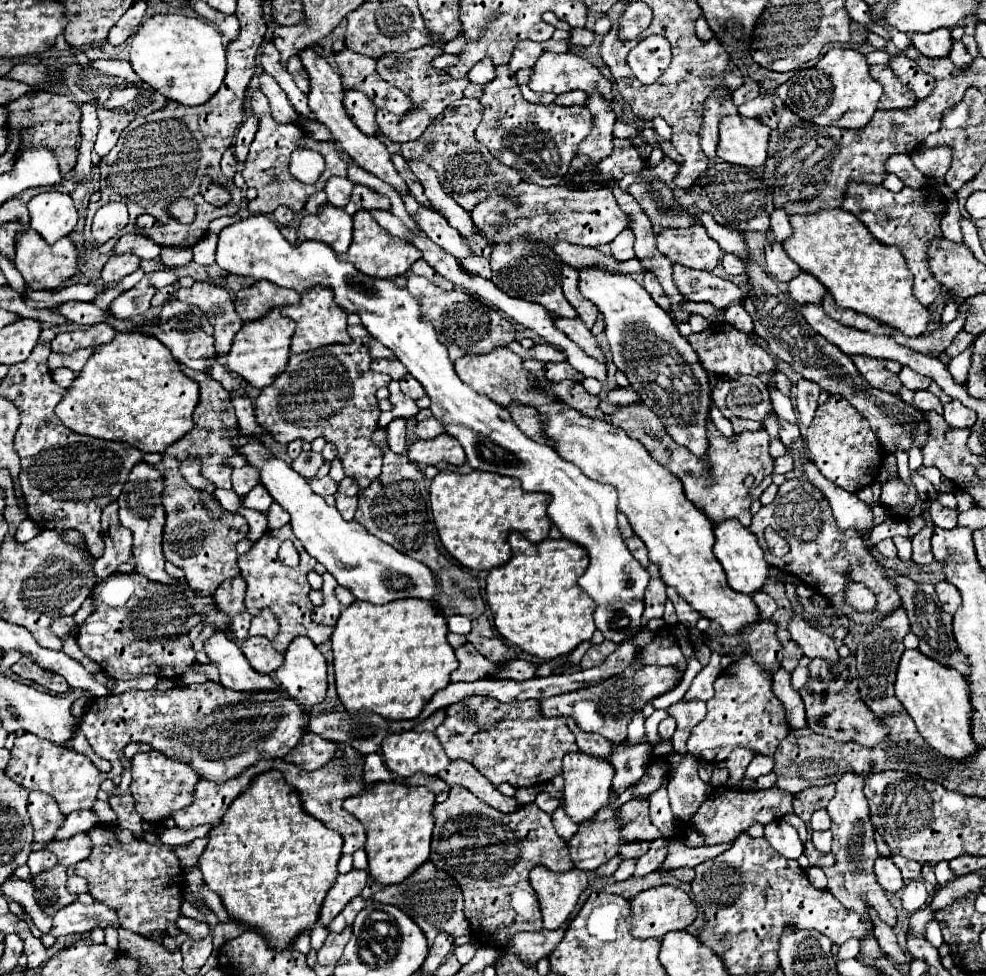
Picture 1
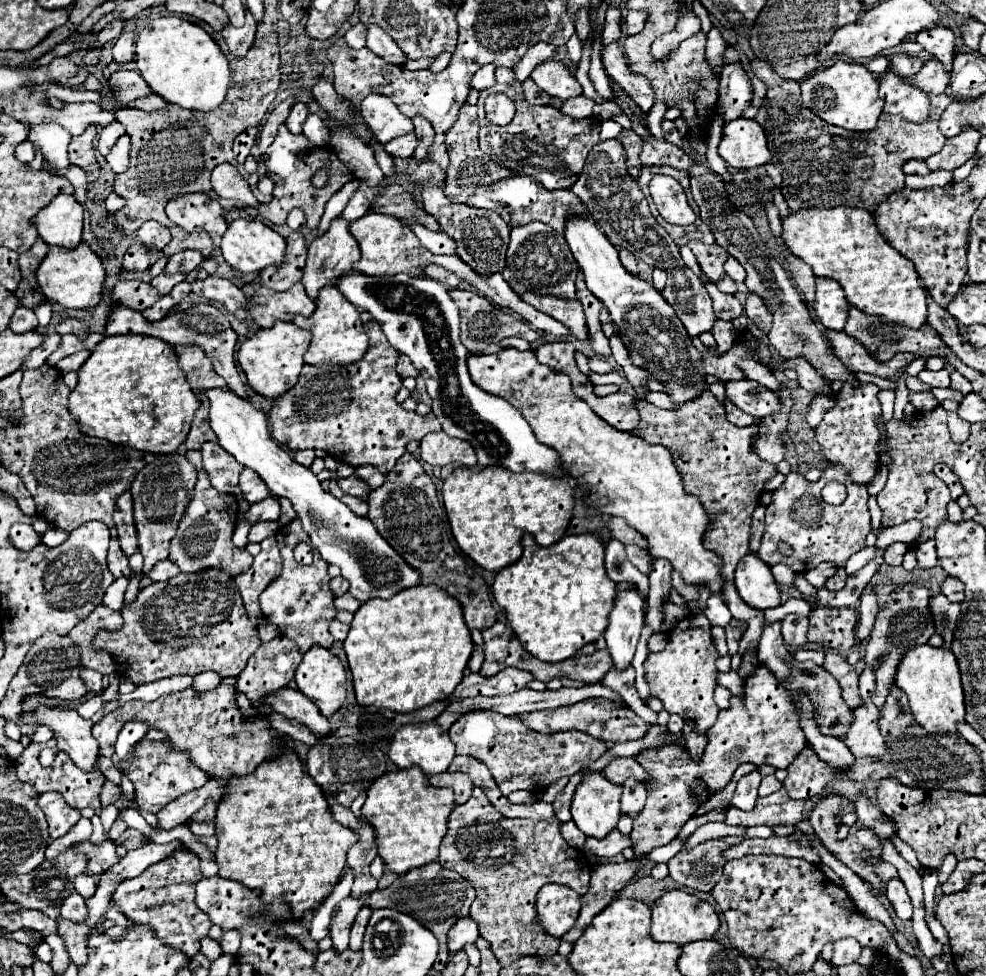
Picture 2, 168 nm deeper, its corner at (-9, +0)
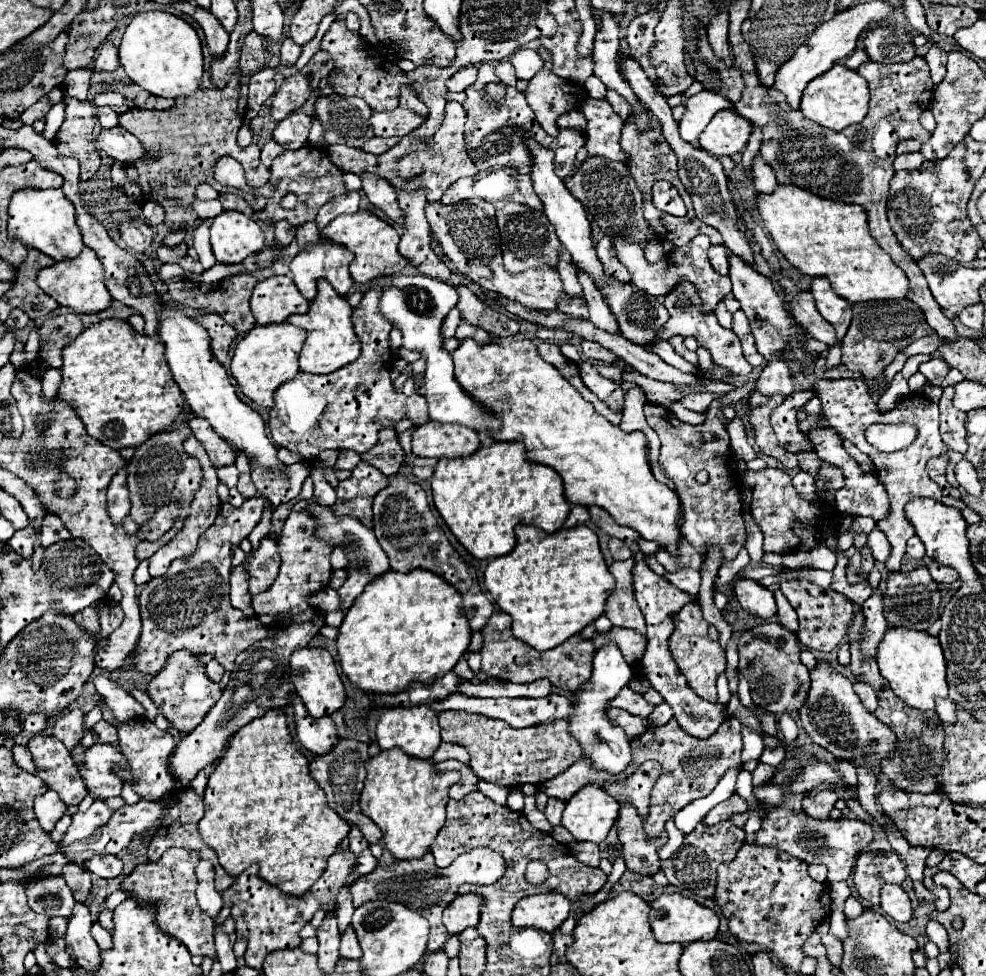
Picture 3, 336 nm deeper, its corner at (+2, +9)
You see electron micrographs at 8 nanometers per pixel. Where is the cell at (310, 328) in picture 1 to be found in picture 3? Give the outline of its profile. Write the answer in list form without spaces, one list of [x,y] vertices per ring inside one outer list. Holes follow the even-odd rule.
[[[321,278],[317,282],[317,298],[311,300],[309,312],[307,314],[293,314],[287,318],[289,324],[307,330],[307,340],[305,340],[301,356],[299,356],[299,366],[303,372],[329,374],[329,372],[339,370],[341,366],[359,358],[361,342],[355,334],[351,314],[353,314],[353,308],[349,306],[347,298],[337,294],[333,290],[333,286]]]

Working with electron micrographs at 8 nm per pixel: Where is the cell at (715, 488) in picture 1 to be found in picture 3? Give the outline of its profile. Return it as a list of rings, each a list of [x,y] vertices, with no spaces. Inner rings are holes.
[[[713,400],[711,406],[703,412],[705,422],[699,426],[681,422],[671,410],[651,402],[647,402],[645,406],[645,416],[661,438],[659,466],[677,486],[677,494],[683,506],[683,524],[681,524],[683,538],[687,538],[689,544],[695,550],[699,550],[703,558],[707,558],[709,548],[717,546],[725,556],[725,562],[731,562],[735,560],[739,548],[745,542],[745,520],[739,498],[743,482],[741,476],[731,468],[729,434],[719,418],[719,408],[723,408],[721,402]],[[701,470],[709,472],[709,482],[705,484],[699,484],[695,480],[695,474]]]

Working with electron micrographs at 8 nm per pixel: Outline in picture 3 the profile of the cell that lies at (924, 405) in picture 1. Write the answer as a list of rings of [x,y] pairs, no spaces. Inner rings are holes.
[[[943,388],[943,396],[939,400],[939,412],[941,412],[941,438],[943,442],[955,450],[955,452],[963,452],[967,450],[967,442],[965,442],[965,412],[957,410],[951,402],[953,398],[953,388]]]

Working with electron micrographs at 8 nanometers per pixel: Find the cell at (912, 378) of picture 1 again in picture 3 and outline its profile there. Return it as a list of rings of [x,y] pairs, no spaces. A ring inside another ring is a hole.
[[[933,356],[929,362],[925,362],[925,364],[919,366],[919,372],[931,382],[931,380],[935,380],[935,378],[939,378],[939,376],[947,376],[949,366],[947,366],[947,362],[945,362],[943,358]]]

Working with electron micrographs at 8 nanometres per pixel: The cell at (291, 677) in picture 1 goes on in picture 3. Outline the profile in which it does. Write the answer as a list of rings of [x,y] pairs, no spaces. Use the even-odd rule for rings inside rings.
[[[299,648],[295,654],[291,654],[291,682],[295,686],[295,692],[299,694],[299,698],[305,702],[307,712],[313,718],[321,718],[321,716],[329,716],[335,710],[339,710],[345,702],[345,688],[343,682],[339,678],[339,672],[335,668],[335,662],[331,658],[331,654],[325,648]]]

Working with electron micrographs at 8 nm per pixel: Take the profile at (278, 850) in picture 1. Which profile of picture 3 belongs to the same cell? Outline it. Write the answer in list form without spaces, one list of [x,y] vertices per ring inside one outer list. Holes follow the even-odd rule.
[[[269,710],[265,716],[261,718],[255,718],[253,722],[249,722],[247,726],[243,726],[241,730],[235,732],[225,756],[219,760],[219,764],[215,766],[213,774],[209,776],[209,782],[207,782],[207,788],[205,788],[205,796],[203,796],[203,802],[205,802],[205,816],[201,818],[199,822],[199,832],[205,840],[205,844],[209,848],[213,848],[217,852],[217,858],[219,858],[219,864],[225,868],[227,874],[231,874],[233,878],[237,878],[243,870],[247,870],[249,866],[257,864],[259,866],[259,878],[275,884],[279,890],[283,890],[285,894],[291,894],[291,896],[303,896],[311,886],[313,882],[323,874],[323,870],[327,868],[327,860],[329,856],[339,848],[341,840],[349,834],[349,822],[345,822],[343,818],[339,818],[329,806],[327,806],[327,800],[325,800],[325,794],[323,790],[319,790],[319,786],[315,786],[315,780],[311,778],[309,774],[309,762],[307,758],[299,752],[299,748],[293,744],[293,738],[289,734],[289,728],[287,728],[287,720],[285,720],[285,714],[283,710]]]

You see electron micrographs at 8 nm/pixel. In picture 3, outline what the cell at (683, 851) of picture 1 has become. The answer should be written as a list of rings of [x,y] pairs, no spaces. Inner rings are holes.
[[[779,806],[769,810],[763,818],[761,830],[755,834],[755,844],[779,848],[807,864],[825,864],[829,868],[829,882],[839,882],[847,880],[857,854],[873,840],[873,836],[873,828],[861,820],[815,820],[801,810],[787,810]]]

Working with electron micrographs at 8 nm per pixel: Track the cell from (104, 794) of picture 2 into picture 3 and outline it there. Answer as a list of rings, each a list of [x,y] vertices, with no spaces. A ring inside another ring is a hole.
[[[79,742],[73,746],[71,756],[73,760],[85,762],[85,766],[79,766],[79,774],[93,800],[107,800],[121,794],[123,780],[113,774],[113,766],[123,766],[125,760],[115,746],[93,744],[91,748],[83,748],[83,744]]]

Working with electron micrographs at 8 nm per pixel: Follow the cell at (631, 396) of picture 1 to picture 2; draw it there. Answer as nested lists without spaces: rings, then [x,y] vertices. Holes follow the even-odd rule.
[[[650,391],[646,399],[648,399],[652,405],[658,405],[658,407],[662,407],[662,409],[678,409],[678,407],[680,407],[680,405],[676,405],[666,393],[654,393],[654,391]]]

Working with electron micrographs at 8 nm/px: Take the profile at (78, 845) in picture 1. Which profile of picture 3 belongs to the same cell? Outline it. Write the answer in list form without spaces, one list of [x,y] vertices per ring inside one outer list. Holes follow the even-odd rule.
[[[107,854],[107,856],[95,856],[95,858],[87,860],[85,868],[99,878],[113,878],[123,872],[123,862],[117,856]]]

